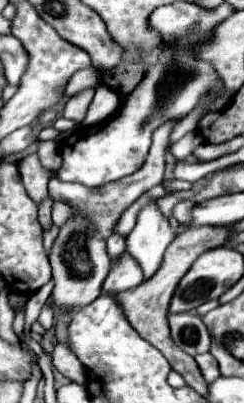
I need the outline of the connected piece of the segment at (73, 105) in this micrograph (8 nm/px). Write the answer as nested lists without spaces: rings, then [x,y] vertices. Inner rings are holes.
[[[84,89],[84,91],[78,91],[76,95],[72,95],[64,107],[64,117],[66,119],[72,119],[72,121],[82,121],[86,117],[86,111],[88,111],[88,105],[94,97],[94,91],[96,89]]]

